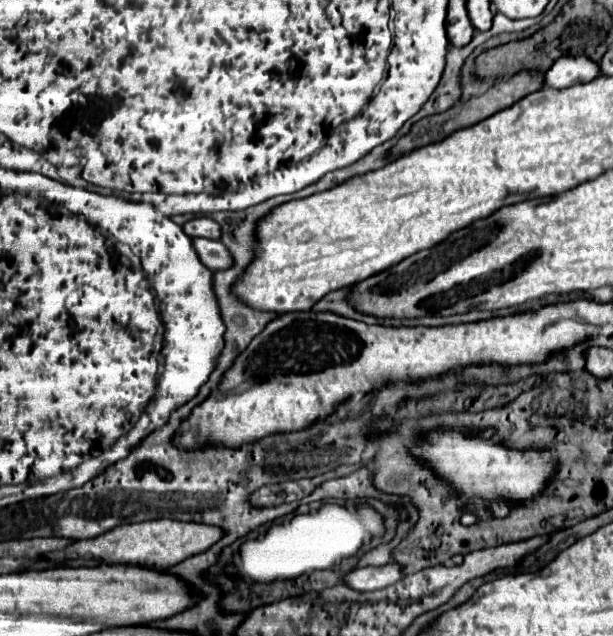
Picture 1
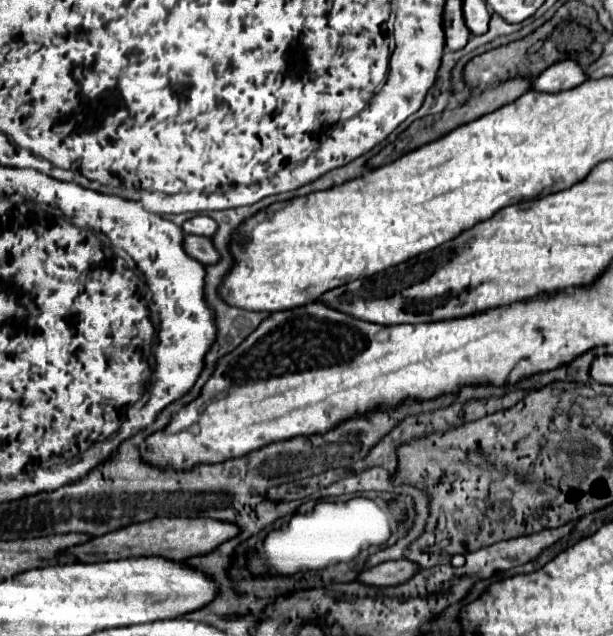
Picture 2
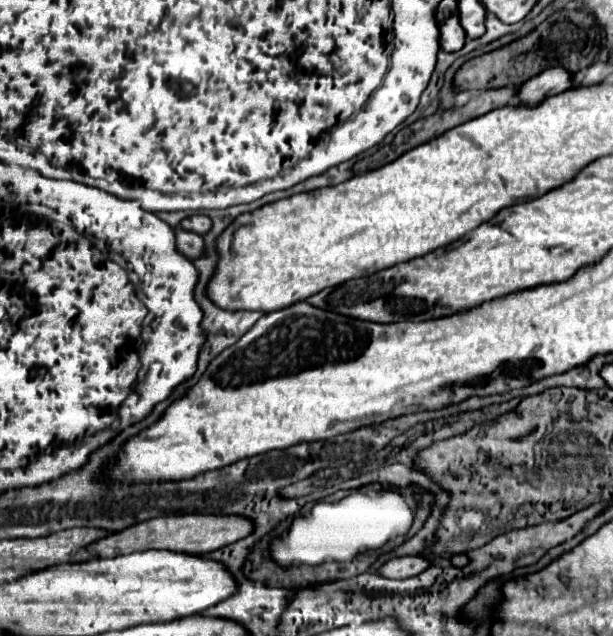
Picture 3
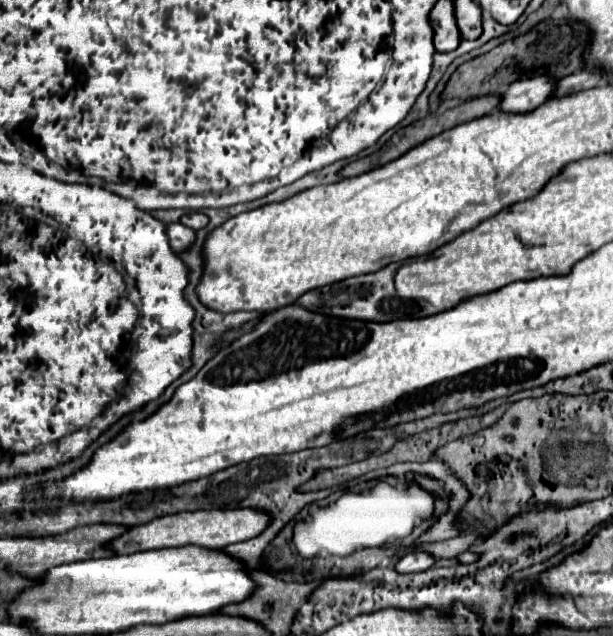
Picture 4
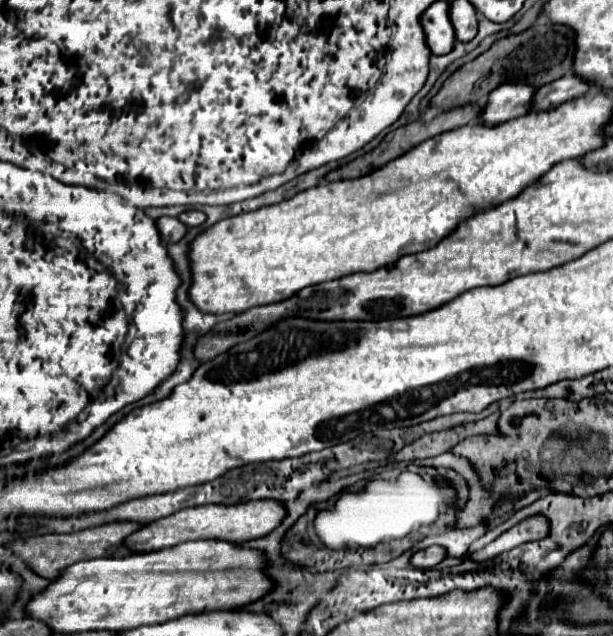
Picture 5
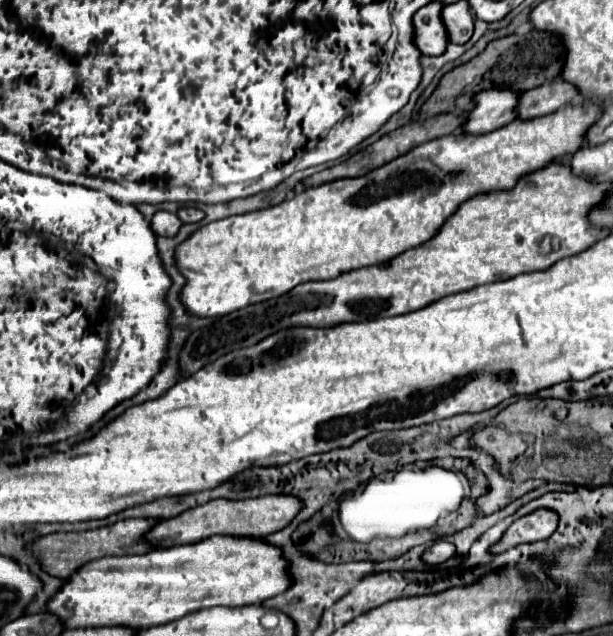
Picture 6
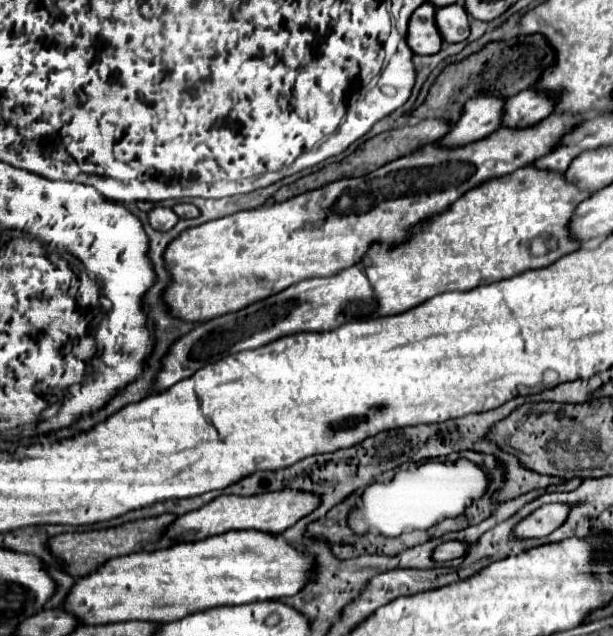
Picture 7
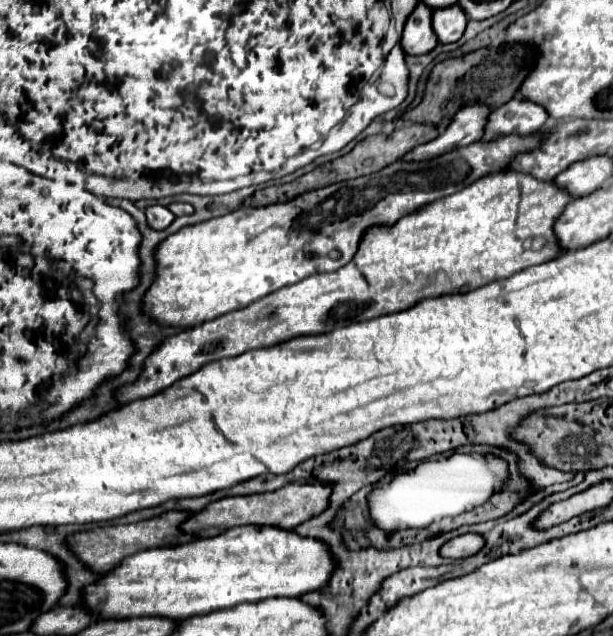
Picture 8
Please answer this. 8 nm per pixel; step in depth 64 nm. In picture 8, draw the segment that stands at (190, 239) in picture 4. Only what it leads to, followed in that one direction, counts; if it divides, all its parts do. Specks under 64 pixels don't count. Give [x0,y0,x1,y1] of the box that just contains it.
[146,206,176,230]

